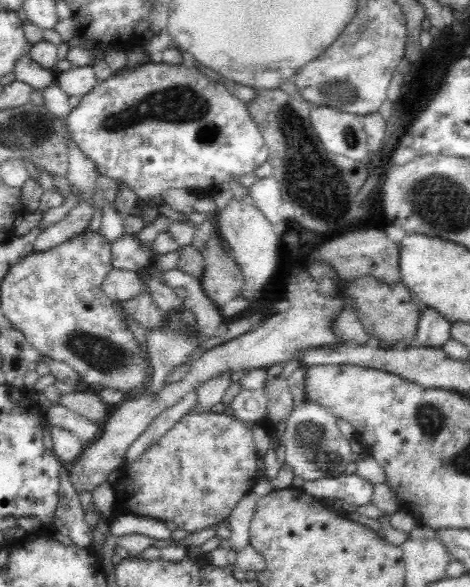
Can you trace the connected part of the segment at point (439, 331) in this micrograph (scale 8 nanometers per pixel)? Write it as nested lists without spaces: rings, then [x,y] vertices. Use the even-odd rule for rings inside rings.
[[[432,307],[422,308],[417,336],[410,343],[414,348],[441,348],[450,337],[451,323]]]

